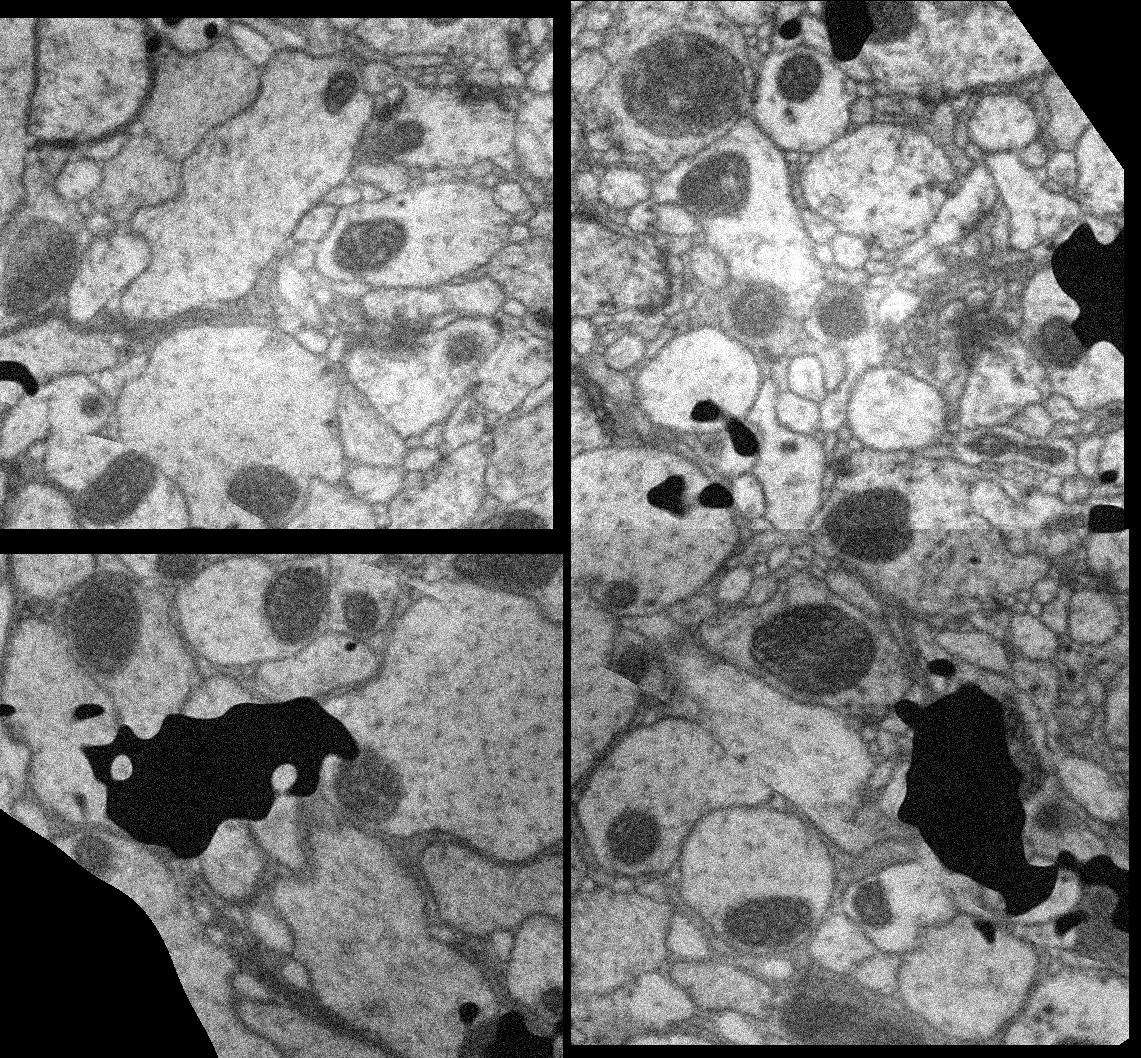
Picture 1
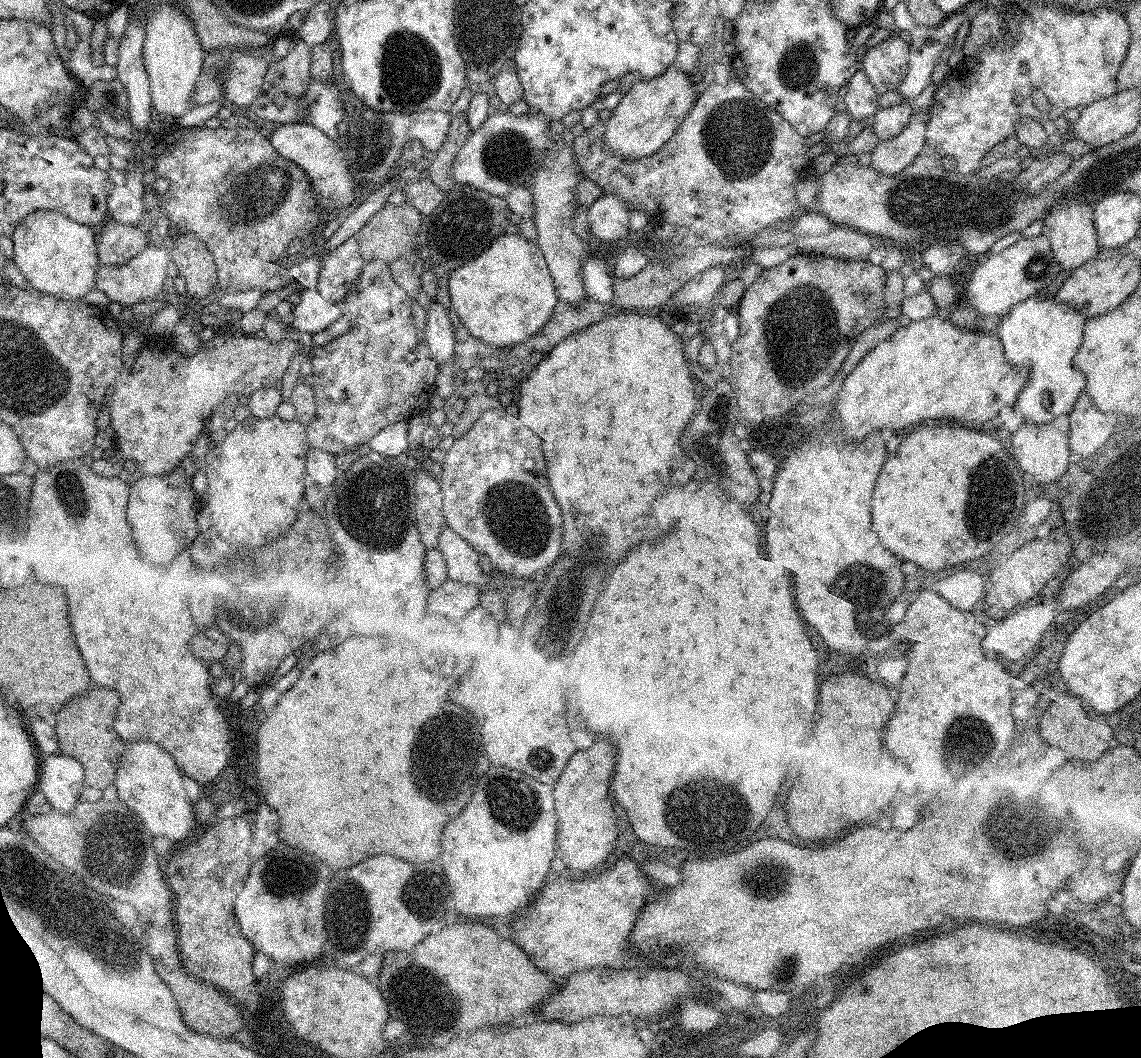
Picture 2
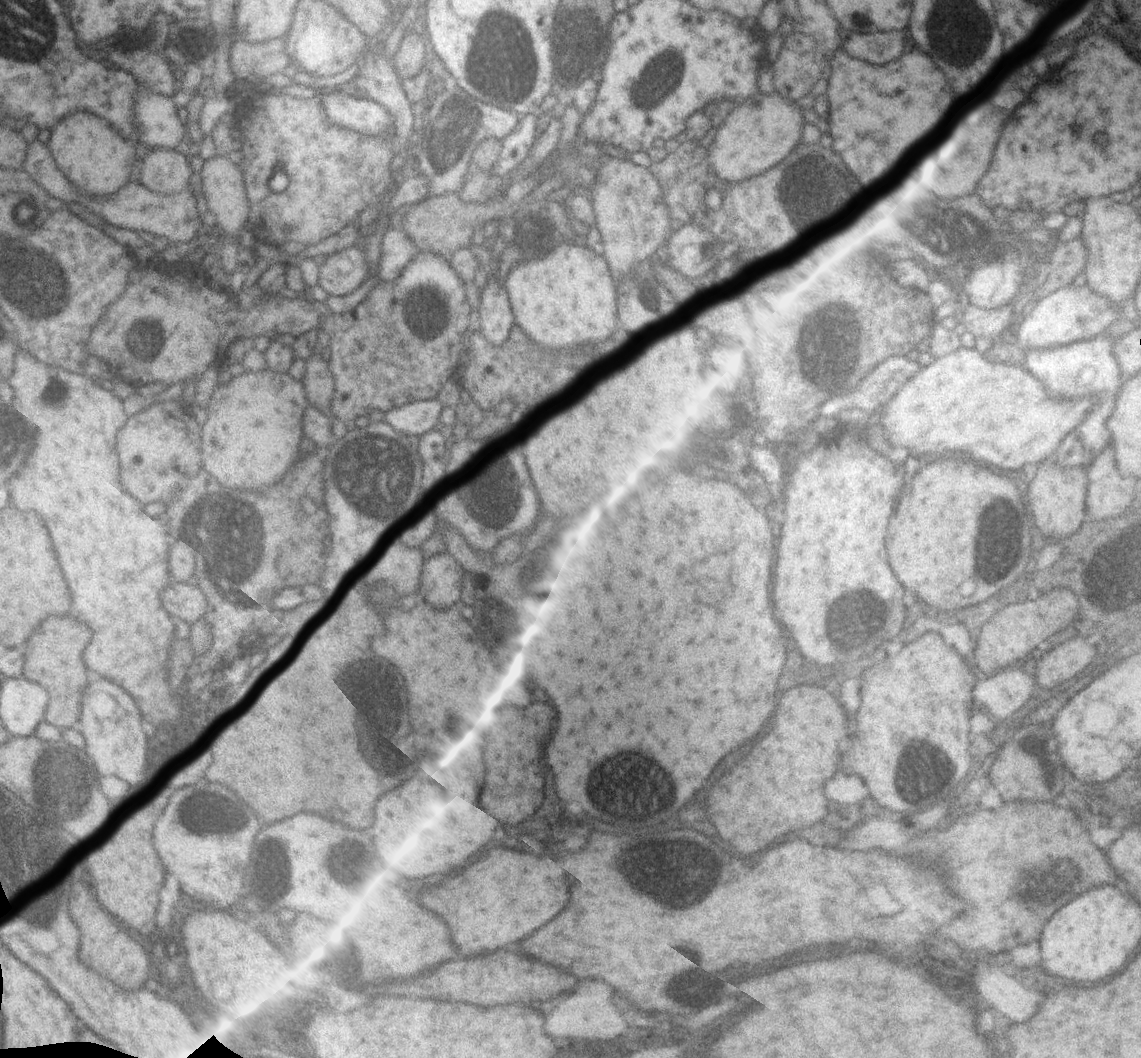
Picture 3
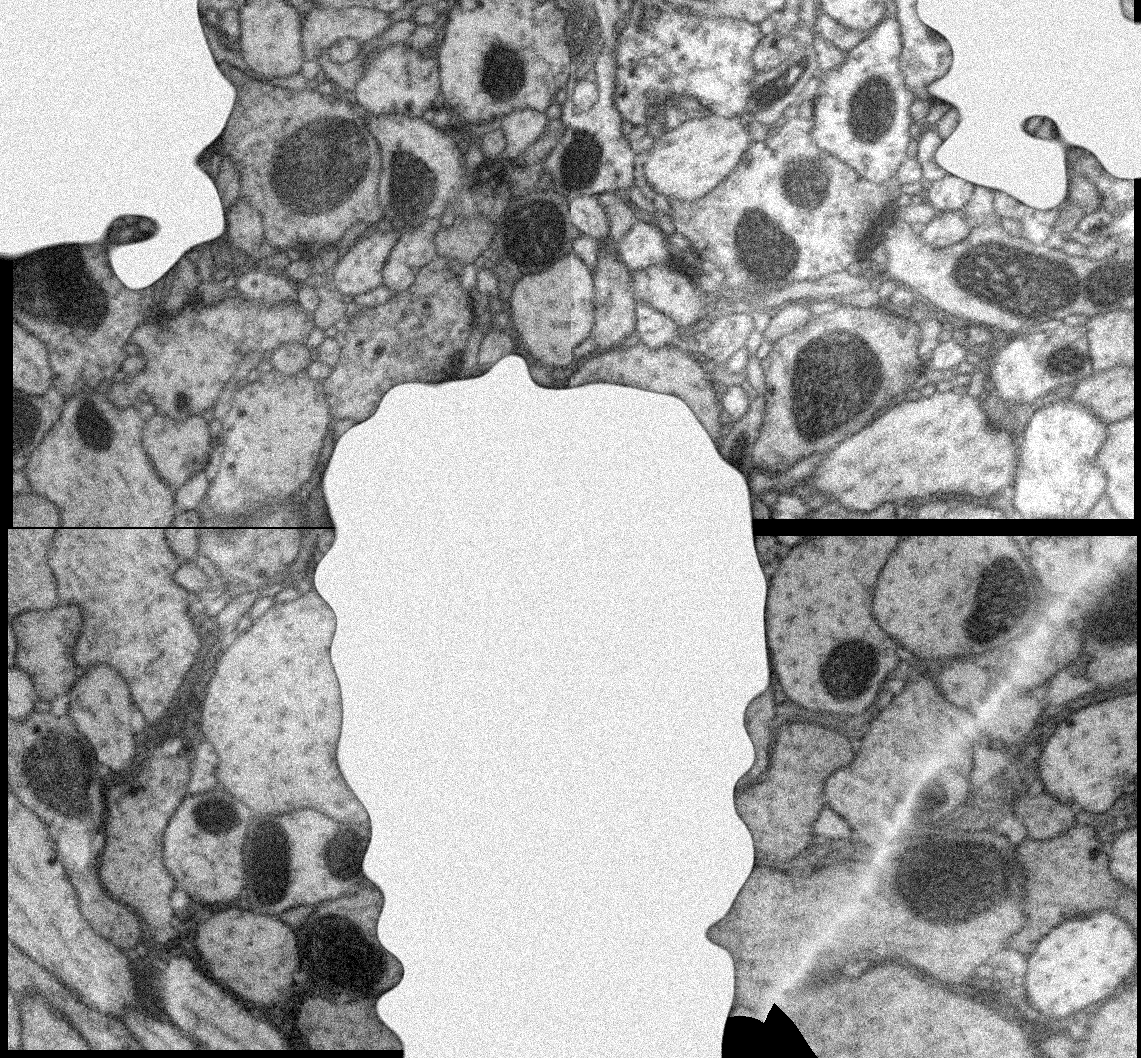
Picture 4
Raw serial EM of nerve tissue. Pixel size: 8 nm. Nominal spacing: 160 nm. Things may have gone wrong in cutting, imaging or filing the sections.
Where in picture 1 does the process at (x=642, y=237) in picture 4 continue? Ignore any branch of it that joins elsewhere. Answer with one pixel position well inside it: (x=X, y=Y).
(x=800, y=416)

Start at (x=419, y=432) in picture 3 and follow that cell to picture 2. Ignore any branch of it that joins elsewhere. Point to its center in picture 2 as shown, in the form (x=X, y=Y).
(x=393, y=442)

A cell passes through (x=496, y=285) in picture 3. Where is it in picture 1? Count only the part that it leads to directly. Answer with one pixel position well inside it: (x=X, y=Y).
(x=621, y=356)

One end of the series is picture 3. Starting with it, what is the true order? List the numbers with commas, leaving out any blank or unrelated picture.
3, 2, 4, 1

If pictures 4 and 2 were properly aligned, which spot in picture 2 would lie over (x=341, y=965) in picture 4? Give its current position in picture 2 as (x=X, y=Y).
(x=434, y=1007)

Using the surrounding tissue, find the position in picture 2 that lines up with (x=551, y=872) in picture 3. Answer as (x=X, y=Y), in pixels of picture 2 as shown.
(x=616, y=885)

